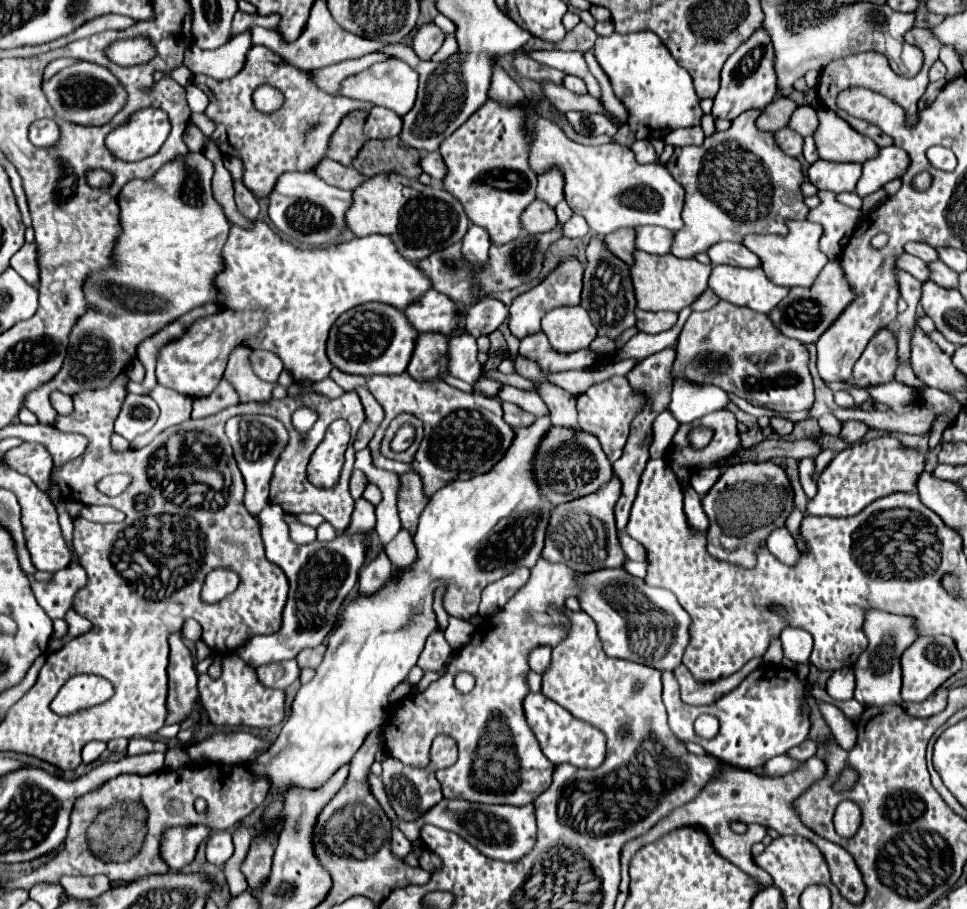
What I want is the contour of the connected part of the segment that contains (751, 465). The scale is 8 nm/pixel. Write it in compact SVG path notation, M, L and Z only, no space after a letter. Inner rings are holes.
M743 462L723 470L717 484L703 498L703 508L711 522L707 544L709 554L719 560L753 568L755 550L765 544L765 538L773 528L785 524L785 518L793 510L793 490L781 466L773 462ZM755 488L761 488L763 492L759 494Z

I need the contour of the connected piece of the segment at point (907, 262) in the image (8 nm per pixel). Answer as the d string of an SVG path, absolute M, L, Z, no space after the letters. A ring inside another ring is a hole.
M903 252L903 256L897 256L897 268L913 274L921 282L927 282L927 278L929 278L929 270L927 270L925 262L917 260L917 256L909 256L905 252Z

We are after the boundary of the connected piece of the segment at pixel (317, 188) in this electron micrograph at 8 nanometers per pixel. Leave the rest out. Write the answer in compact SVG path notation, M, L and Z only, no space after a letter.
M285 172L277 178L273 192L269 194L269 218L271 222L287 234L291 240L307 246L329 246L337 242L341 230L345 230L343 214L351 206L351 192L339 190L325 184L315 174L305 172Z

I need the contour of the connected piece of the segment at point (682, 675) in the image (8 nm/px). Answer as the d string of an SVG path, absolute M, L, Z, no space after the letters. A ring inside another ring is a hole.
M753 658L739 672L735 672L727 678L721 678L721 680L713 680L713 682L699 682L697 678L693 678L693 674L683 664L679 664L673 670L673 674L677 676L677 682L681 688L681 700L685 704L701 706L701 704L713 704L717 698L721 698L727 692L731 692L733 688L737 688L737 684L745 676L749 676L749 672L753 672L757 666L761 666L761 660Z

